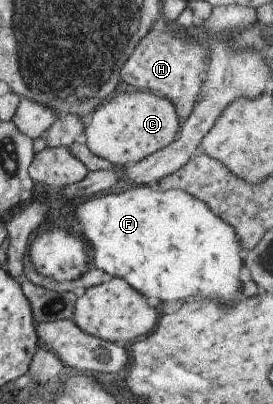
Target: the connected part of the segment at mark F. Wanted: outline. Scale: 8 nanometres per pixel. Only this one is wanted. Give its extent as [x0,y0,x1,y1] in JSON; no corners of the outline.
[72,185,244,305]

